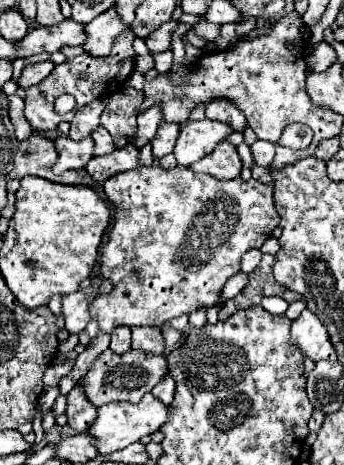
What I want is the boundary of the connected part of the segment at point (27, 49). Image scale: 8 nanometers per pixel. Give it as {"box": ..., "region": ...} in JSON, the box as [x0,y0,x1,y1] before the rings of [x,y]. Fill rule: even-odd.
{"box":[18,19,86,57],"region":[[[64,19],[62,25],[54,27],[34,27],[22,41],[18,57],[30,57],[42,51],[54,53],[66,45],[82,45],[86,39],[84,25],[78,25],[72,19]]]}

